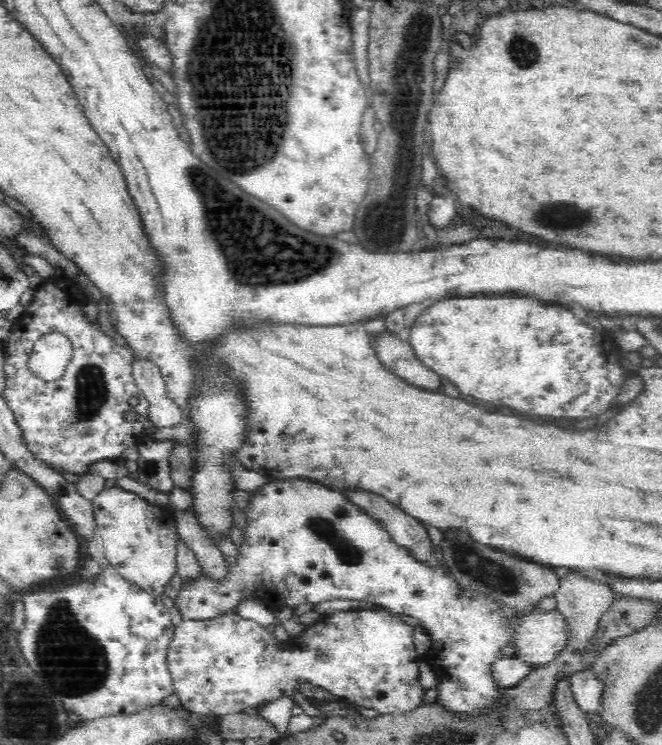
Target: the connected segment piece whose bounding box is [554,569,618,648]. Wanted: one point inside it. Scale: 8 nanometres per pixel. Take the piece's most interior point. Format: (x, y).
(583, 601)

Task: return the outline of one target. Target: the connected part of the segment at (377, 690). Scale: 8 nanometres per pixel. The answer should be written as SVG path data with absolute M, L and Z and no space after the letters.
M375 607L350 608L349 611L338 611L335 614L321 616L318 621L312 625L308 625L298 635L284 638L280 640L275 631L268 631L265 626L254 622L253 620L246 620L238 613L230 613L215 619L205 621L195 621L182 619L178 626L174 626L174 632L170 636L170 642L166 646L166 669L172 678L174 694L180 699L182 707L189 709L191 712L196 712L198 715L232 715L235 713L242 713L246 709L260 708L262 704L270 704L274 700L280 698L293 698L300 696L300 688L302 686L316 686L322 688L326 692L332 693L340 700L348 702L351 705L359 705L367 709L375 709L380 714L387 713L404 713L407 711L415 710L417 707L422 706L422 698L424 689L419 682L418 674L418 654L414 647L414 627L408 622L404 622L402 618L398 618L395 612L382 608L377 610Z

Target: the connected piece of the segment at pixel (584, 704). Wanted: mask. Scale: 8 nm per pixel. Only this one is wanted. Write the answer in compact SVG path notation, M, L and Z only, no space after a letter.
M592 668L577 672L570 678L571 692L585 714L596 712L603 705L606 683L598 678Z

